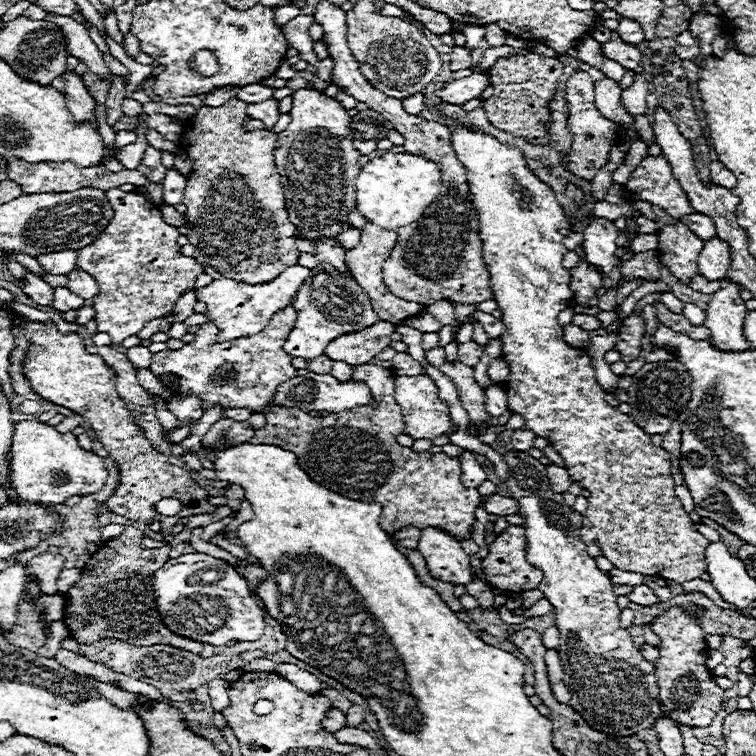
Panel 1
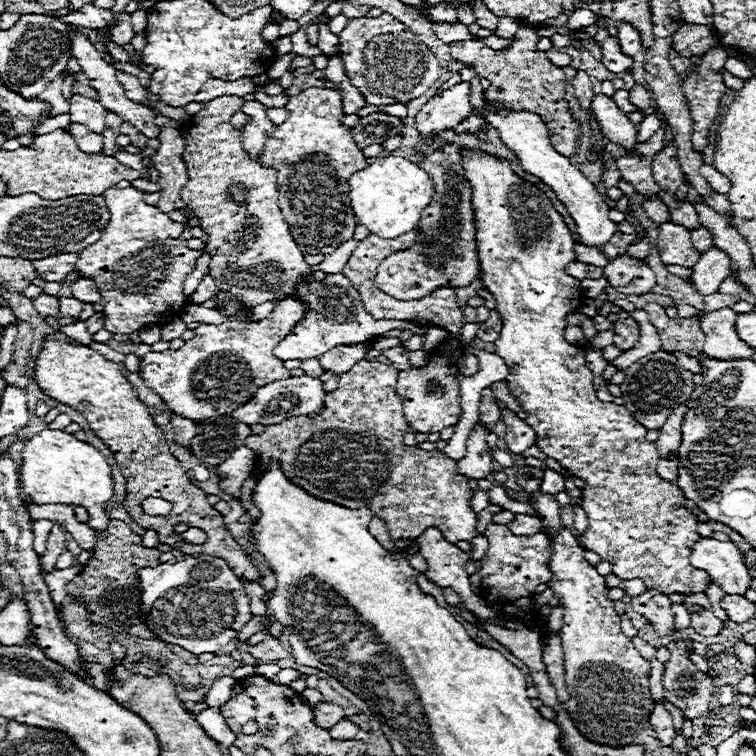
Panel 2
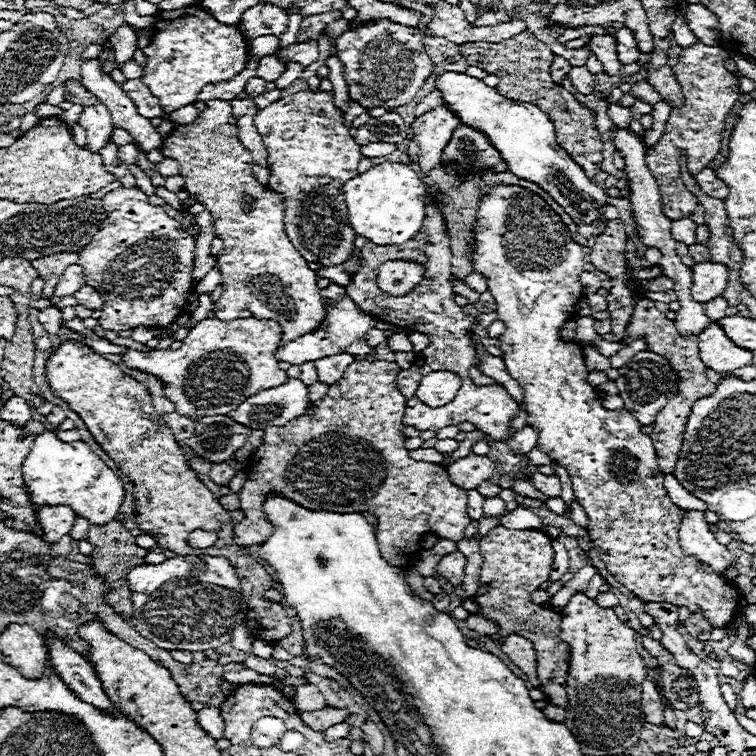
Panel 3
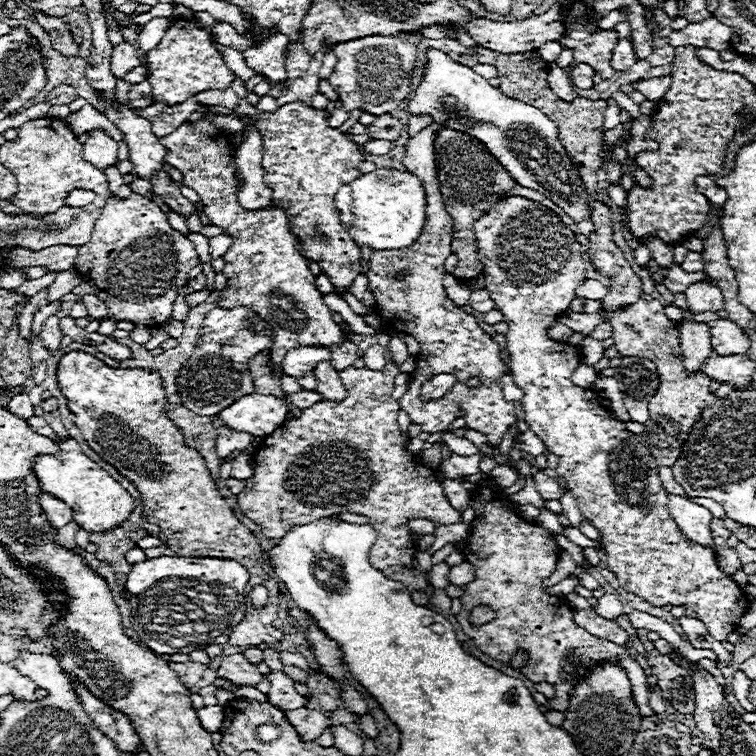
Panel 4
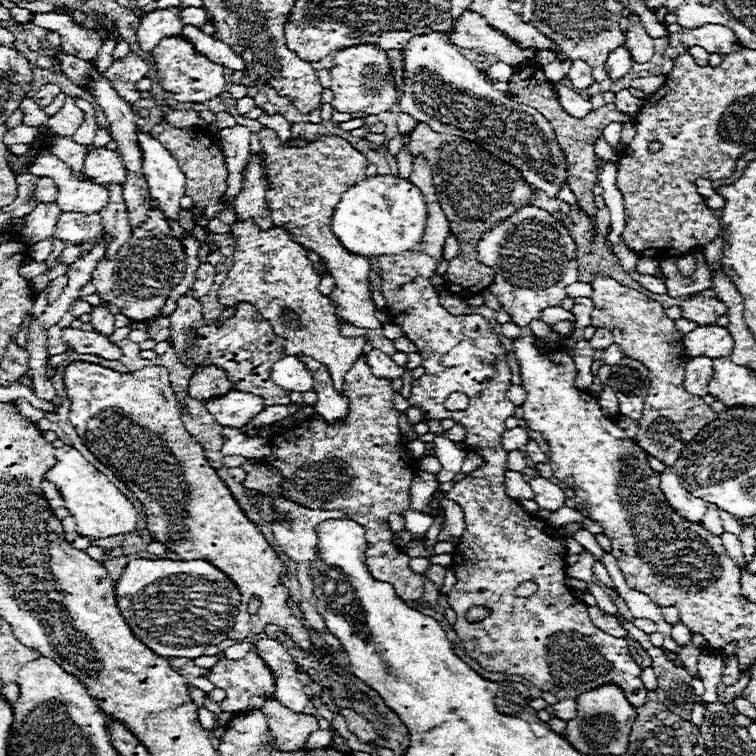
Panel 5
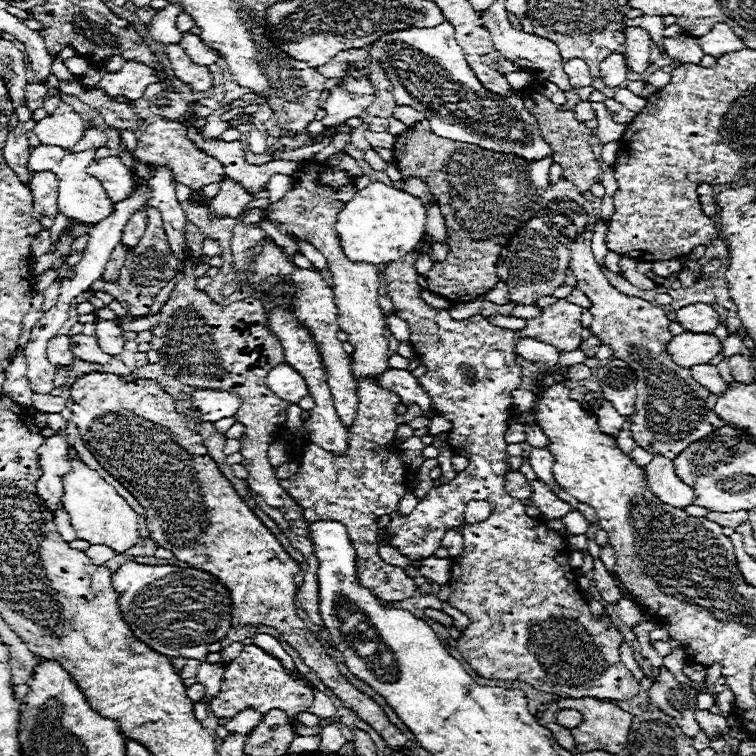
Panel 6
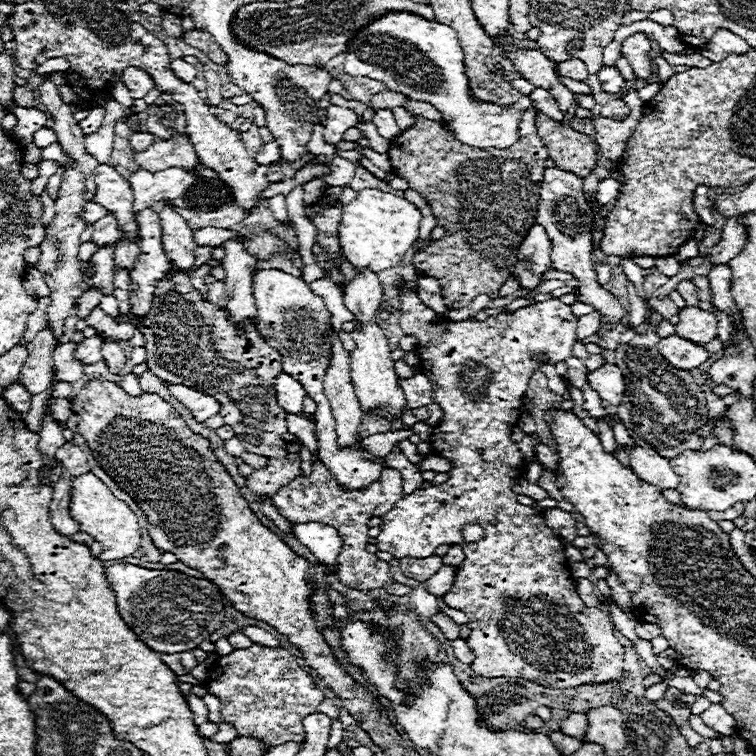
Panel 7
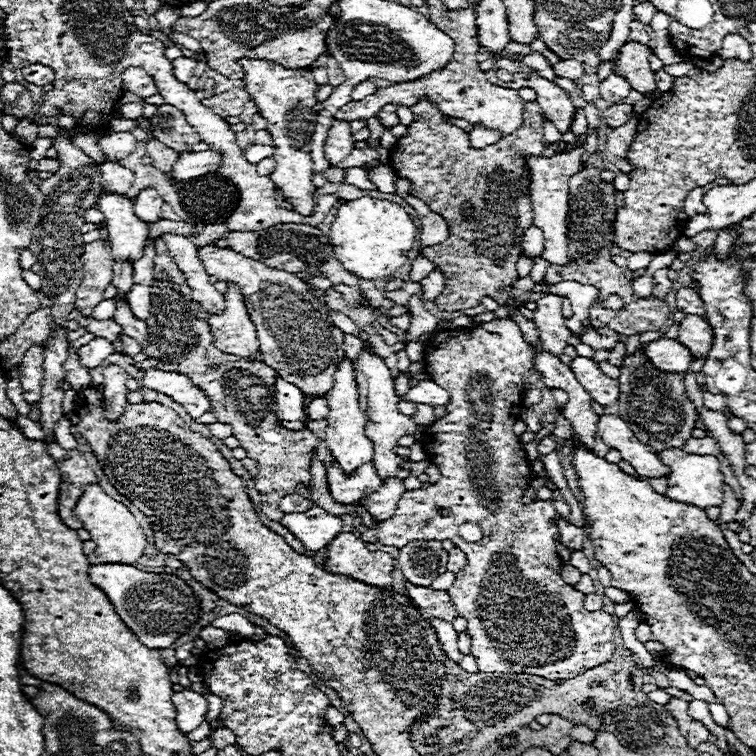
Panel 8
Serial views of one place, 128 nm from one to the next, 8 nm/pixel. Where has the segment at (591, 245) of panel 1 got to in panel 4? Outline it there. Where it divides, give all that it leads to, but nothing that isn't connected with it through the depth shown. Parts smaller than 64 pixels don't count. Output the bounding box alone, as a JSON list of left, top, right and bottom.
[408,50,592,222]

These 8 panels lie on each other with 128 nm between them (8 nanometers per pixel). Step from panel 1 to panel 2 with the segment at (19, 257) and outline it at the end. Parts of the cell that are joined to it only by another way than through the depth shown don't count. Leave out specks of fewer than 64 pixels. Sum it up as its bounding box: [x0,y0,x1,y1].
[32,277,61,296]

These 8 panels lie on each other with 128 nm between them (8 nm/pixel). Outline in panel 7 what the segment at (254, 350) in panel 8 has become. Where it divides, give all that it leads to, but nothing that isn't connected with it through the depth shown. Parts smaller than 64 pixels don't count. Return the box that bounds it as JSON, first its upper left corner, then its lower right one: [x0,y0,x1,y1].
[222,240,256,322]

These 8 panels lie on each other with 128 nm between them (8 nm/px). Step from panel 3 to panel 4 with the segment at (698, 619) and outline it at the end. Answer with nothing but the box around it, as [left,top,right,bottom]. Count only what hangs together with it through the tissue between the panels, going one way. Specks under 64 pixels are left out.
[678,616,732,662]

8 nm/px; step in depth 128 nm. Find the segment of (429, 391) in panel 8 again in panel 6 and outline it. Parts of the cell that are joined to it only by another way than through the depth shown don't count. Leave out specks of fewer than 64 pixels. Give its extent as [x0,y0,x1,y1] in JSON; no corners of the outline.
[378,368,430,516]

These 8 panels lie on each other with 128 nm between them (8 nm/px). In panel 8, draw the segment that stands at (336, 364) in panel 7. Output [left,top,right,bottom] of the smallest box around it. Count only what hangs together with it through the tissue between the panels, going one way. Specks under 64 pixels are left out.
[326,358,374,470]

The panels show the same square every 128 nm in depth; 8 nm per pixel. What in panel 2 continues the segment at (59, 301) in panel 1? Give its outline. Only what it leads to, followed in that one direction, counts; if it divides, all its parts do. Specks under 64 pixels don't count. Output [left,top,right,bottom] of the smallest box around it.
[60,298,84,318]

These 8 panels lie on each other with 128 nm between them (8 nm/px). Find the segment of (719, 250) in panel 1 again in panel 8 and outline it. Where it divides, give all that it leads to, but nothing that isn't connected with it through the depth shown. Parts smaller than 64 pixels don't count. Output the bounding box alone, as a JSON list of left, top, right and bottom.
[678,314,714,356]

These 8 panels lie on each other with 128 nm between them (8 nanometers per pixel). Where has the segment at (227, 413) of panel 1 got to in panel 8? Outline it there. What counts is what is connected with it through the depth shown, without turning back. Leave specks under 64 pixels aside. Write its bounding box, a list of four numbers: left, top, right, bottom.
[142,368,212,418]

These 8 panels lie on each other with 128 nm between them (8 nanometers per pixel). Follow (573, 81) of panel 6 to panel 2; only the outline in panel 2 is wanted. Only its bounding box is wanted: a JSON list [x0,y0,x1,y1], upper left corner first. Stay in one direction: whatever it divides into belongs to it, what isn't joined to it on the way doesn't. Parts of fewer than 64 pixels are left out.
[574,70,592,110]

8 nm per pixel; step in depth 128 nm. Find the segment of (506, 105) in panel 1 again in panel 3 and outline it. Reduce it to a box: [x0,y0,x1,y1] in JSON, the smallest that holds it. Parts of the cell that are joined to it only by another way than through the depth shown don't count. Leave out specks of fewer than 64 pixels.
[459,28,602,178]

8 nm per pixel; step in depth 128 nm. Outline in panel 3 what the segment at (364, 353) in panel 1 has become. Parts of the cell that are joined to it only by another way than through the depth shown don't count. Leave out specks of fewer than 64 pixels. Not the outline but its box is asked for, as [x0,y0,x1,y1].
[314,352,356,384]

